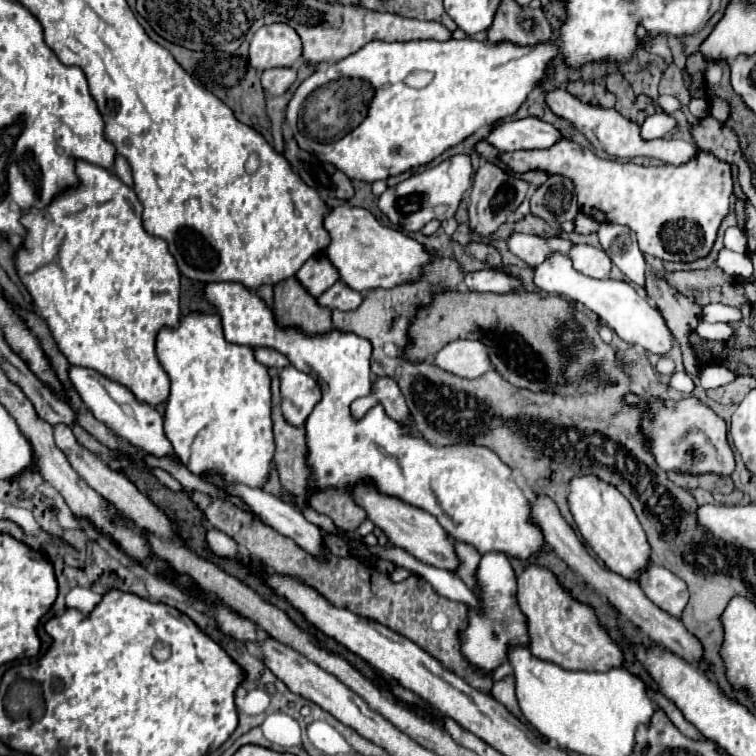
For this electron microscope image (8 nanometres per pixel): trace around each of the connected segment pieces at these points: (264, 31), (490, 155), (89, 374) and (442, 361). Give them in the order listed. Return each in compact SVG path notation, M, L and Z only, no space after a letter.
M269 24L255 32L249 44L249 64L257 70L277 68L277 66L293 66L301 58L301 40L297 32L289 24Z
M479 142L477 146L477 152L485 158L485 160L493 160L493 162L499 162L499 156L501 156L501 152L495 148L495 146L491 146L489 142Z
M73 366L71 372L69 372L69 378L71 378L73 386L77 388L77 392L79 392L81 400L85 402L85 406L91 410L91 414L99 422L103 422L119 440L129 442L131 446L143 450L149 456L155 456L155 458L165 458L167 456L175 464L181 466L179 456L175 454L171 442L163 434L163 416L153 406L137 400L135 394L129 388L125 388L125 386L121 386L121 384L105 378L105 376L101 376L95 370Z
M481 340L449 342L449 346L439 350L433 364L463 378L477 378L493 370L493 364L489 360L489 346Z

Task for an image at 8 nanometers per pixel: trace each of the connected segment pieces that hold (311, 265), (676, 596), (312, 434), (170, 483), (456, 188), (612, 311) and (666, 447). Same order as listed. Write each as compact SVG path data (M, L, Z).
M315 254L301 266L297 278L309 290L309 294L319 298L339 280L339 272L325 254Z
M649 560L647 568L641 572L639 586L653 604L675 618L679 618L681 610L687 606L689 592L685 590L685 582L681 582L681 578L677 578L671 570L659 566L655 560Z
M215 282L205 286L205 296L211 304L217 306L225 330L225 338L233 344L243 344L251 348L273 348L289 358L289 362L297 368L313 376L321 388L321 400L315 404L313 412L307 418L307 448L309 456L307 462L313 468L311 484L313 488L347 488L353 482L359 482L361 478L369 478L381 492L389 496L397 496L417 508L429 510L437 522L451 534L453 540L461 540L467 544L473 544L481 554L485 552L505 552L513 558L529 558L531 554L539 552L545 546L545 538L541 534L539 526L533 526L529 522L529 502L523 496L521 488L511 478L511 468L505 466L495 452L491 452L485 446L475 444L457 444L457 446L433 446L425 442L423 438L413 438L411 434L405 434L397 422L391 418L385 418L385 412L381 406L375 406L361 418L361 422L353 422L349 418L349 406L355 398L367 396L371 386L371 370L369 370L369 358L371 358L371 342L367 338L361 338L351 332L341 332L337 328L331 328L325 334L305 334L295 326L281 326L275 320L273 308L269 308L255 292L245 288L239 282Z
M153 468L153 474L155 474L155 478L157 478L163 486L167 486L169 490L175 490L175 492L177 492L177 490L185 490L167 470L163 470L163 468Z
M455 154L433 168L427 168L423 172L409 176L401 184L397 184L395 188L387 188L379 196L379 208L391 220L391 224L397 226L399 230L417 232L433 218L449 220L455 216L465 192L471 188L471 176L473 176L471 156L469 154Z
M555 252L555 254L547 256L543 264L535 266L535 284L545 292L555 292L555 294L571 298L573 302L585 304L589 310L597 312L601 316L601 320L619 334L619 338L623 338L629 344L639 344L657 356L665 354L673 344L671 332L669 332L661 312L655 306L651 306L645 298L641 298L633 286L629 286L627 282L593 280L589 276L583 276L581 272L577 272L571 266L571 260L567 254Z
M687 398L681 402L669 402L667 406L661 400L653 400L645 410L643 432L649 442L649 450L653 450L657 464L665 472L717 472L729 476L735 468L733 452L727 444L727 428L725 422L701 402Z

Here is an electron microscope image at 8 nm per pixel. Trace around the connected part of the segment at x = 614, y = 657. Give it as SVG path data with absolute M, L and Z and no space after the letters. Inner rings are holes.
M529 564L519 576L519 608L529 620L531 654L539 660L553 662L565 670L611 670L623 664L623 648L601 626L595 610L577 602L569 590L565 590L557 576L537 564Z

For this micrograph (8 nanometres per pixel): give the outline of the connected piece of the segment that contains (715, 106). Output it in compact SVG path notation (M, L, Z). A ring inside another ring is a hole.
M713 96L713 100L711 100L711 112L709 112L709 114L711 114L713 118L725 122L725 120L729 118L729 104L727 104L723 98Z

